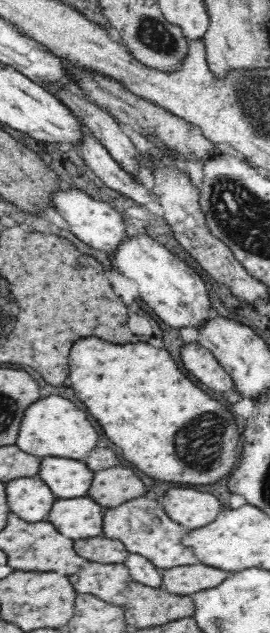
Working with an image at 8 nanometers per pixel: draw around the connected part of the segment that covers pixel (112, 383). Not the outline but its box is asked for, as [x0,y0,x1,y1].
[70,337,240,483]

